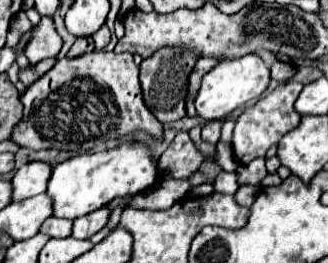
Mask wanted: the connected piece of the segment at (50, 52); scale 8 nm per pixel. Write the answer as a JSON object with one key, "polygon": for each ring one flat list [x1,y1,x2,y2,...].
{"polygon":[[42,17,36,27,32,27,32,37,24,47,24,55,28,57,30,65,46,57,56,57,62,49,62,39,54,29,54,21,50,17]]}

